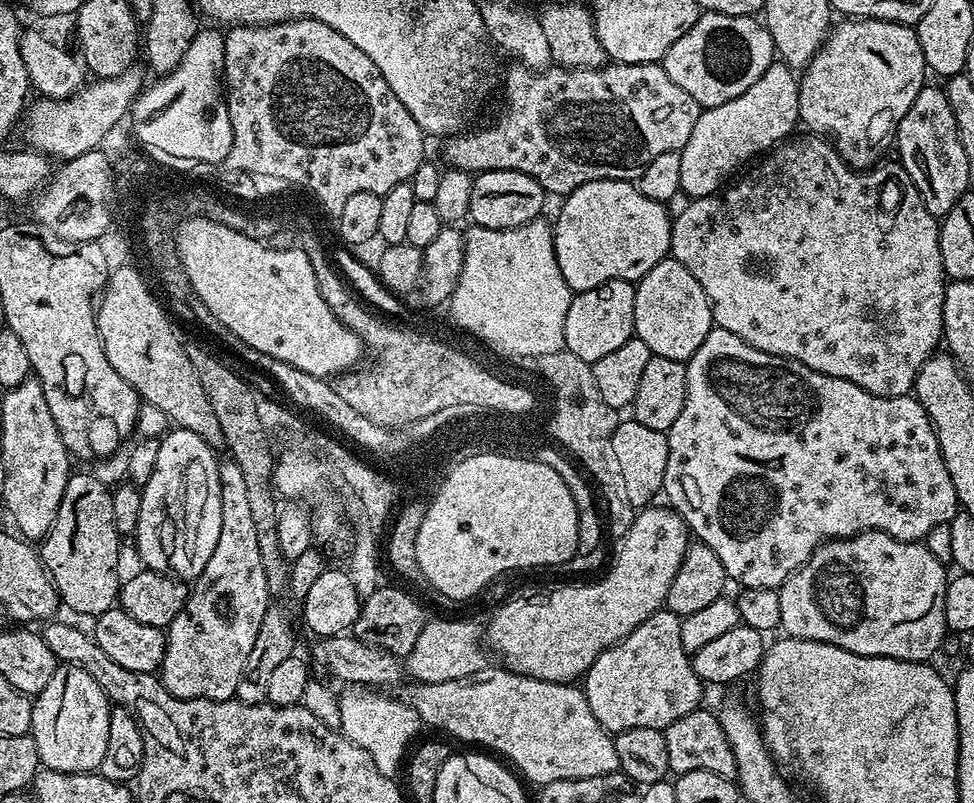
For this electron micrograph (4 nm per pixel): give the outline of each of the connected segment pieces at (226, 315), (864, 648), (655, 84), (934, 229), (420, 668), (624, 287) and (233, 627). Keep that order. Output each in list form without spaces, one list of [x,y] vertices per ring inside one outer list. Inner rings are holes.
[[[194,216],[184,218],[180,224],[180,229],[176,232],[176,252],[178,263],[183,268],[186,278],[192,287],[192,293],[205,304],[210,310],[210,314],[214,314],[214,318],[218,318],[218,322],[222,322],[222,326],[226,326],[226,330],[230,330],[234,334],[238,334],[238,338],[242,338],[242,342],[246,342],[246,346],[250,346],[254,351],[266,354],[275,360],[281,360],[283,363],[289,363],[290,366],[297,367],[298,370],[305,371],[306,374],[319,376],[323,378],[335,378],[341,373],[355,369],[356,364],[360,360],[360,355],[366,352],[363,340],[358,338],[358,334],[354,334],[344,324],[338,322],[338,318],[330,310],[330,306],[326,306],[326,302],[322,298],[322,294],[318,290],[318,278],[316,277],[317,265],[312,264],[312,256],[303,252],[300,248],[287,248],[286,250],[270,250],[263,242],[254,242],[246,234],[240,232],[239,227],[226,224],[219,220],[207,220],[204,216]]]
[[[860,532],[842,540],[827,540],[778,590],[780,628],[797,640],[826,642],[863,656],[931,661],[946,639],[944,592],[950,572],[923,542],[899,540],[885,532]]]
[[[615,62],[605,63],[602,68],[561,68],[559,66],[549,66],[543,70],[533,70],[525,64],[513,63],[513,68],[503,73],[502,76],[502,93],[504,92],[504,108],[508,113],[501,118],[497,124],[492,124],[489,128],[477,127],[475,130],[465,130],[455,133],[443,141],[444,143],[444,160],[448,168],[456,168],[460,172],[469,174],[479,174],[489,172],[490,170],[518,170],[522,174],[530,174],[534,182],[538,182],[544,188],[545,193],[552,192],[557,198],[563,198],[568,193],[573,192],[578,186],[586,182],[595,180],[631,180],[639,181],[642,170],[658,158],[658,154],[670,154],[679,152],[686,146],[686,138],[690,138],[690,133],[694,130],[694,122],[698,122],[701,114],[701,106],[682,90],[682,86],[677,86],[666,74],[663,63],[655,64],[617,64]]]
[[[816,134],[804,135],[808,136],[797,135],[771,149],[759,163],[752,166],[757,168],[749,167],[739,177],[740,181],[737,179],[729,183],[715,196],[689,199],[688,205],[680,213],[675,213],[672,221],[671,259],[682,262],[682,266],[698,278],[698,286],[706,290],[706,298],[712,303],[715,327],[738,334],[738,338],[766,354],[797,360],[802,362],[802,366],[810,366],[810,370],[818,370],[834,378],[846,378],[846,382],[854,382],[854,386],[862,386],[862,390],[870,394],[909,395],[915,389],[918,370],[922,370],[924,363],[939,349],[936,347],[941,347],[944,334],[946,277],[940,249],[940,220],[926,210],[922,194],[899,162],[881,162],[871,170],[857,170],[848,166],[827,139]]]
[[[428,618],[422,626],[422,632],[406,657],[406,672],[413,681],[454,682],[466,678],[478,669],[485,667],[485,649],[482,647],[482,632],[468,620],[434,620]]]
[[[630,280],[602,282],[602,286],[594,286],[585,292],[575,293],[566,310],[564,327],[566,351],[570,354],[578,354],[578,358],[594,365],[598,362],[598,358],[618,350],[622,342],[633,339],[635,293],[635,283]]]
[[[231,458],[225,459],[218,470],[218,482],[222,494],[222,531],[218,534],[218,546],[206,562],[206,570],[191,585],[184,608],[166,629],[164,657],[158,675],[164,688],[183,700],[230,700],[238,690],[238,678],[246,667],[246,657],[258,639],[258,630],[266,618],[270,597],[262,557],[258,552],[257,527],[249,507],[249,491],[241,467]]]

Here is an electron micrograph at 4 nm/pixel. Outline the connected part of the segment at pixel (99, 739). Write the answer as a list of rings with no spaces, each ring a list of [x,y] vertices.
[[[57,663],[54,678],[50,678],[46,690],[39,692],[32,701],[31,735],[38,746],[40,763],[44,768],[55,772],[95,772],[99,769],[102,757],[106,755],[106,741],[110,730],[110,714],[113,705],[108,696],[77,664]]]

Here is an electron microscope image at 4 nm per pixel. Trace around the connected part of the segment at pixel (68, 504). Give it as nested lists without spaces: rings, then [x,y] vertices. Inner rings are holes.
[[[91,471],[69,475],[62,506],[54,526],[39,541],[38,551],[44,569],[51,576],[60,603],[80,616],[95,618],[110,610],[120,594],[120,543],[122,537],[114,526],[114,506],[109,485],[103,484]]]

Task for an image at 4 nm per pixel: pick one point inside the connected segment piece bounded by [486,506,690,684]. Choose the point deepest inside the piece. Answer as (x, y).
(555, 636)

